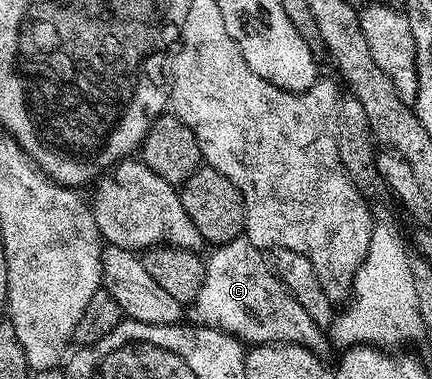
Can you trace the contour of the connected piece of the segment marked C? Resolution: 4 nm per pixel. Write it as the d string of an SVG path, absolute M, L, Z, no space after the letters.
M243 234L227 244L217 245L211 252L214 253L205 257L206 273L200 294L192 302L197 319L205 327L220 328L246 346L299 344L309 352L325 353L328 340L323 328L316 326L312 314L292 298L284 282L270 269L263 249Z

